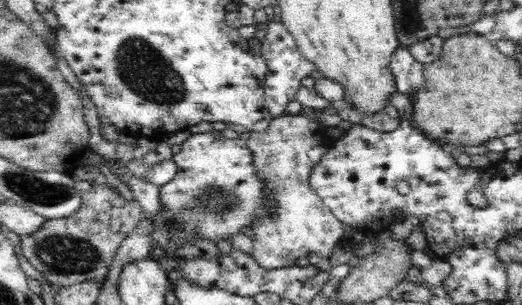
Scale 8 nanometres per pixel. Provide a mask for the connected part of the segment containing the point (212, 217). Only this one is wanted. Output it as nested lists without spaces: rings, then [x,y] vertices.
[[[213,129],[206,133],[191,133],[181,144],[180,152],[173,154],[177,171],[176,176],[159,187],[159,201],[161,208],[155,215],[145,215],[152,223],[154,232],[150,234],[153,240],[154,257],[159,255],[178,256],[177,248],[182,244],[190,244],[198,238],[207,238],[217,243],[218,240],[232,240],[232,236],[241,234],[242,228],[250,225],[254,220],[254,212],[262,208],[262,179],[255,174],[254,159],[247,150],[246,140],[226,138],[220,131]]]

